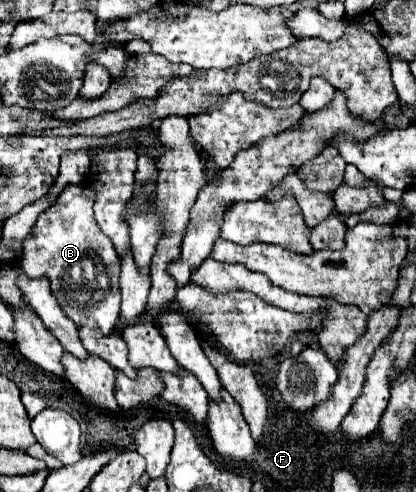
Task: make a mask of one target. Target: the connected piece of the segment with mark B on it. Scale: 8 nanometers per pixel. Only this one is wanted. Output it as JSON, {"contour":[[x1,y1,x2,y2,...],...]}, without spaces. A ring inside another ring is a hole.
{"contour":[[67,186,59,194,59,204,51,208,51,216,39,214,37,224,23,242,21,268,29,278,49,278,55,300,77,326,95,322,101,334,115,332,121,302,121,260,93,218,93,192,81,192,81,186]]}

